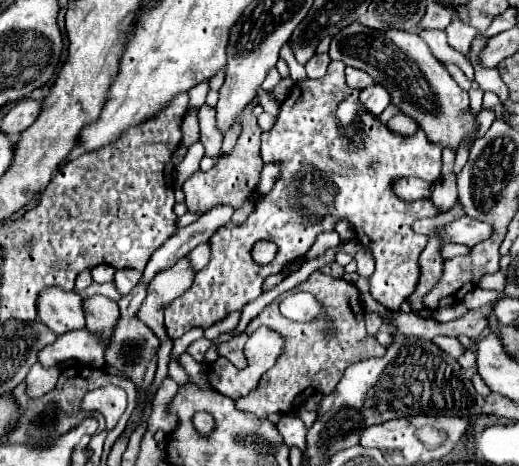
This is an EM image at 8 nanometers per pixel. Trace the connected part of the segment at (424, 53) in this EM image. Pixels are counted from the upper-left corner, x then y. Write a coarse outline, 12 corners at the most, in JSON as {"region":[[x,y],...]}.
{"region":[[359,22],[331,60],[367,72],[431,142],[475,130],[469,96],[413,32]]}

